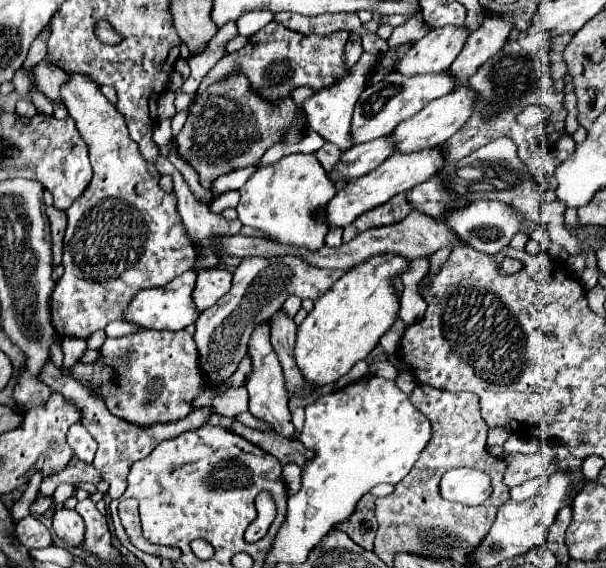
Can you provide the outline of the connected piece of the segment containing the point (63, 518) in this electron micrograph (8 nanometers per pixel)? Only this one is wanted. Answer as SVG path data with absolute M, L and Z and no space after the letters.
M60 508L52 512L52 528L56 536L66 542L68 546L78 546L84 536L84 522L82 518L68 508Z

